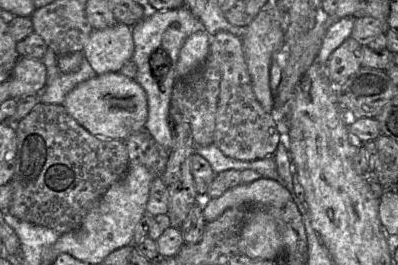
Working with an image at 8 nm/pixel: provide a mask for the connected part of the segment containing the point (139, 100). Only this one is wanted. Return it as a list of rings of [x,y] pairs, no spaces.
[[[107,72],[79,83],[71,90],[63,103],[68,113],[91,134],[102,139],[125,141],[130,135],[145,129],[148,117],[147,96],[141,85],[119,72]]]

